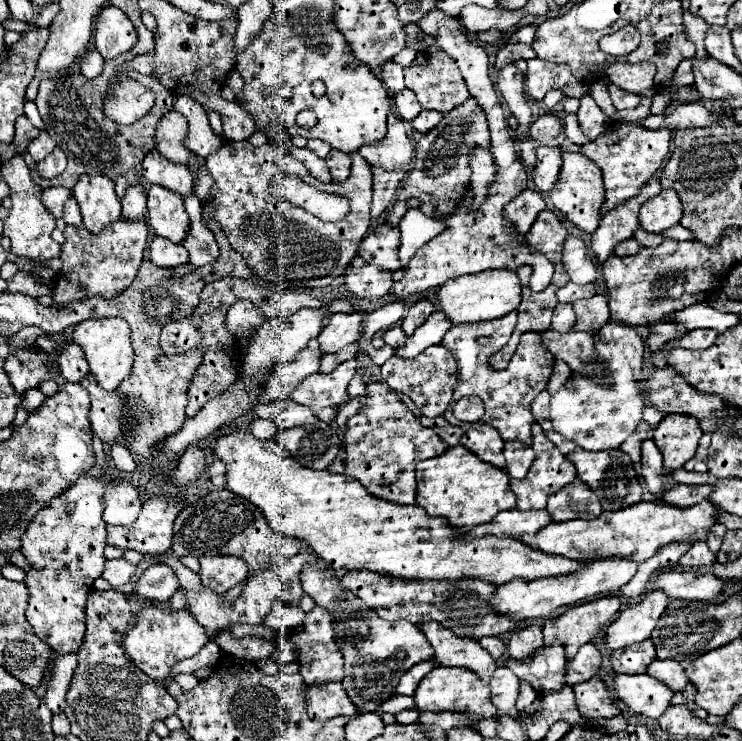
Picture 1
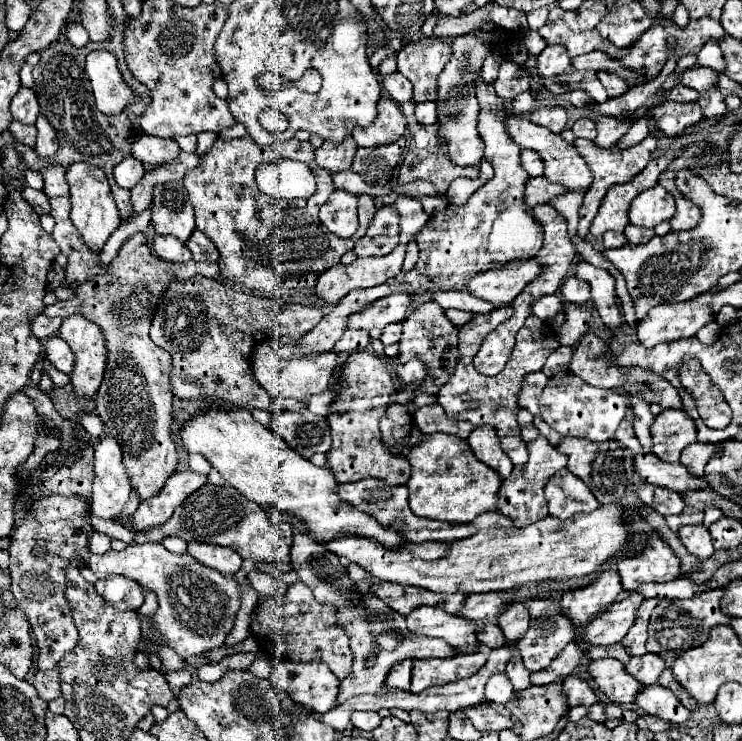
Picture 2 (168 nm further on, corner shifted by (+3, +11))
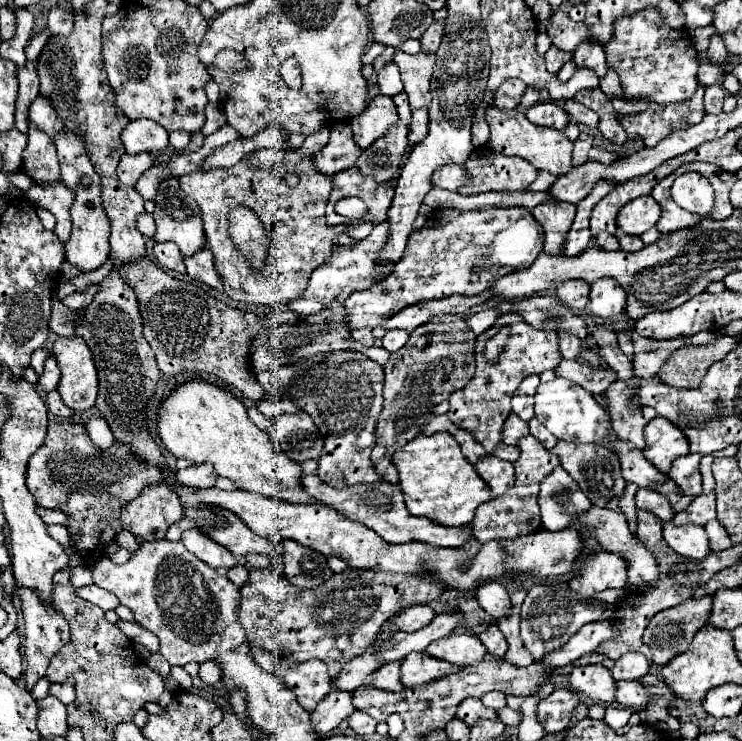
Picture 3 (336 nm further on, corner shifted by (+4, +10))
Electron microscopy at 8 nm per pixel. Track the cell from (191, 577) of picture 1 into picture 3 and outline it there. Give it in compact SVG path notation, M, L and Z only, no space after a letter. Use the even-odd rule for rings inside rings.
M38 506L40 510L40 518L42 520L46 520L48 524L68 524L68 514L66 512L62 512L62 510L50 510L50 508L42 508L42 506Z

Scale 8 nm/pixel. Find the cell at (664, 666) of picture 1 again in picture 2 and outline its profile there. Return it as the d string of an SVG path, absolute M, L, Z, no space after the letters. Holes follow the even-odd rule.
M647 653L641 657L631 657L625 663L625 671L633 675L639 683L651 685L651 683L657 683L659 675L665 671L665 661L653 653Z

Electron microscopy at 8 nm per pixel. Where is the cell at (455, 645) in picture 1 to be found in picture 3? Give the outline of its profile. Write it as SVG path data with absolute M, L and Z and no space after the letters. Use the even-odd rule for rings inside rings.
M416 604L406 608L404 612L400 612L394 618L394 628L402 630L402 632L416 632L424 626L428 626L428 622L432 622L432 618L436 616L436 612L426 606L426 604Z

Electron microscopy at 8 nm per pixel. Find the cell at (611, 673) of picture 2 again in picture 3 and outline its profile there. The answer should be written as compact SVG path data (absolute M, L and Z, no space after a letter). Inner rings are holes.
M592 664L584 668L574 668L570 674L570 684L574 690L584 692L592 700L616 702L616 684L606 666Z

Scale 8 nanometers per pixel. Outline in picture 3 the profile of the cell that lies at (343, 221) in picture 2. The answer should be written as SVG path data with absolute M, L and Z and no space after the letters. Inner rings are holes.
M356 166L342 170L340 174L332 176L332 194L326 206L326 220L330 224L346 224L346 218L334 212L334 204L346 196L356 196L364 200L364 204L368 204L368 212L364 214L362 220L384 222L394 196L394 186L396 186L394 182L378 184L372 178L362 176Z

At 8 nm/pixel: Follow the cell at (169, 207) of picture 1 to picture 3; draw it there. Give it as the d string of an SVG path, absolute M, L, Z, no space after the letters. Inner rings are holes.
M168 186L156 196L156 242L176 242L184 256L206 246L198 204L180 186Z

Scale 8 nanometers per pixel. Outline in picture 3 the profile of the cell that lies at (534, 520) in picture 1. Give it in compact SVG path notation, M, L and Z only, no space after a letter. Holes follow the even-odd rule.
M304 474L304 488L306 492L316 498L322 504L332 506L334 510L338 510L340 514L344 514L350 520L356 520L372 530L376 530L376 534L380 534L386 542L390 544L406 544L412 540L422 540L426 544L432 546L448 546L448 548L458 548L464 542L468 542L468 538L474 538L472 528L470 526L440 526L428 518L418 518L408 514L408 508L404 506L404 494L400 484L392 486L390 482L372 482L372 484L356 484L356 486L348 486L348 488L332 488L326 482L322 482L316 474Z

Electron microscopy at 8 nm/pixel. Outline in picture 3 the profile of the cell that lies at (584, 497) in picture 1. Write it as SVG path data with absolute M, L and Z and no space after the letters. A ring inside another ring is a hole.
M560 466L552 470L552 474L540 484L538 504L542 512L542 524L552 532L568 528L580 514L592 508L592 502L584 498L580 486L576 486L576 482L572 482L572 478L568 478Z

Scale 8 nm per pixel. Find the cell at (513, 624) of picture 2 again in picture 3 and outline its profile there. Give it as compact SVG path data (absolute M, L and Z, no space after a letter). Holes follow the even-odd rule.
M486 582L476 590L476 600L478 604L492 616L494 622L504 618L506 614L512 612L512 602L504 590L502 584L498 582Z

